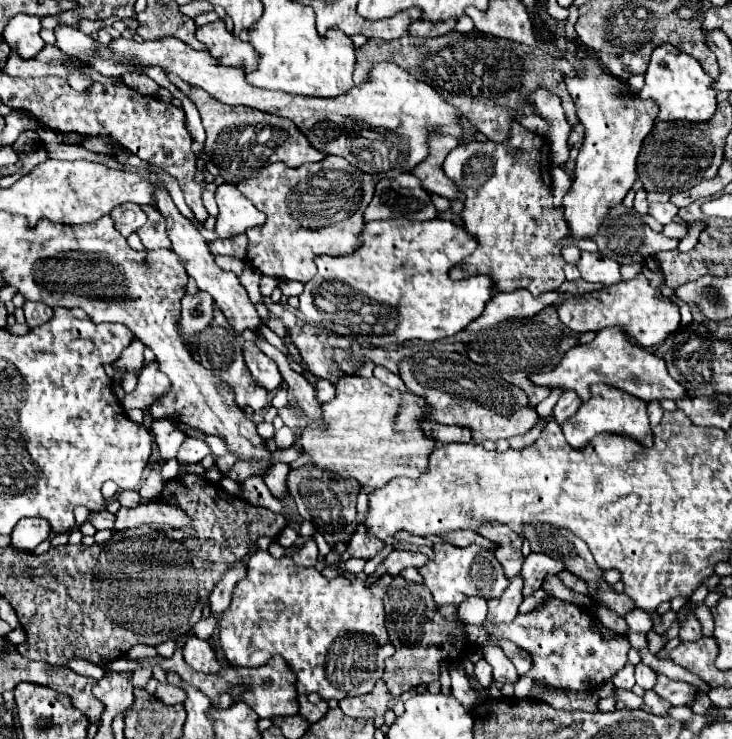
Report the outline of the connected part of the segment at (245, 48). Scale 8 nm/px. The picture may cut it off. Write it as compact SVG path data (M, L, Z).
M221 19L197 27L197 41L205 43L207 51L219 65L241 67L245 69L245 73L257 69L259 54L255 53L249 42L233 39Z

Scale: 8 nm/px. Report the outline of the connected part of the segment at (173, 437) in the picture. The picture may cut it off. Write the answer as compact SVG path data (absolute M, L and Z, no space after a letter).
M177 417L155 419L151 425L151 433L153 433L155 443L159 447L159 453L165 461L173 459L177 455L177 449L185 441L185 433L175 427L175 421L177 421Z

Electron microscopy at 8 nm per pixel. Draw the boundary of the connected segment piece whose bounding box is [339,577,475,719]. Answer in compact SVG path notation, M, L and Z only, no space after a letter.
M393 577L393 583L389 585L385 593L385 625L389 631L389 639L395 645L395 655L385 661L383 677L377 681L375 689L361 697L347 697L345 701L339 701L339 707L349 717L361 717L361 719L375 719L379 715L385 715L387 703L391 697L397 697L417 683L431 683L439 679L439 661L457 661L463 653L469 649L475 649L473 643L465 637L465 625L457 617L457 609L439 607L435 605L429 589L421 583L407 583L401 577Z

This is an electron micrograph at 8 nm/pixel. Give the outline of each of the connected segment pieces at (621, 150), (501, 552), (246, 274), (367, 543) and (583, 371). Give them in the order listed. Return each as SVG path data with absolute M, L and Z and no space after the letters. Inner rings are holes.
M579 53L579 57L579 75L573 79L565 77L565 85L577 105L579 121L585 127L585 141L577 155L575 181L563 197L563 211L571 239L593 239L611 207L623 203L629 189L633 189L637 179L637 155L641 151L643 139L655 125L657 105L631 95L629 87L601 71L601 67L591 57L585 57L583 53Z
M487 525L485 529L477 529L479 535L491 539L497 549L495 549L495 557L499 557L501 565L509 565L515 575L519 575L521 565L523 565L523 555L521 555L521 543L523 539L517 537L511 529L505 529L503 525Z
M247 265L245 271L243 271L243 275L241 275L243 287L245 287L247 293L249 293L249 299L255 303L259 317L261 317L263 321L267 321L267 319L269 319L269 309L265 307L263 295L259 293L259 279L261 279L261 271L257 271L257 269L253 269L251 265Z
M357 529L355 537L347 545L347 553L349 557L355 557L355 559L373 559L379 551L383 551L383 547L385 547L383 541L369 539L365 529Z
M601 329L597 337L587 345L577 345L565 353L565 357L549 373L531 373L531 383L547 389L575 391L581 401L589 399L589 387L593 383L607 383L615 389L631 393L647 403L659 399L683 399L685 389L673 381L665 369L665 361L647 353L633 341L625 341L617 329Z

